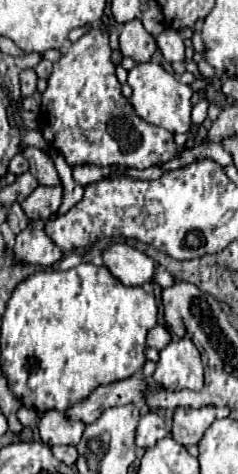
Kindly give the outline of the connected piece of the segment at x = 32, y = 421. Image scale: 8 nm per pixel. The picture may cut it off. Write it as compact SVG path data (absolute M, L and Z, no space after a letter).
M21 406L19 411L17 411L17 417L24 427L29 427L31 429L36 427L36 412L33 411L35 410L26 408L25 406Z

